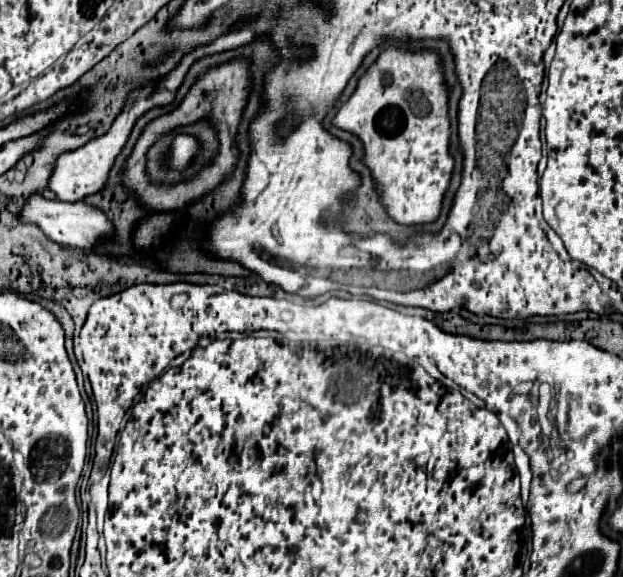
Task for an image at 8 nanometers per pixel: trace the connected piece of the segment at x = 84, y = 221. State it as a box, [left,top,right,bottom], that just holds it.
[17,192,111,250]

